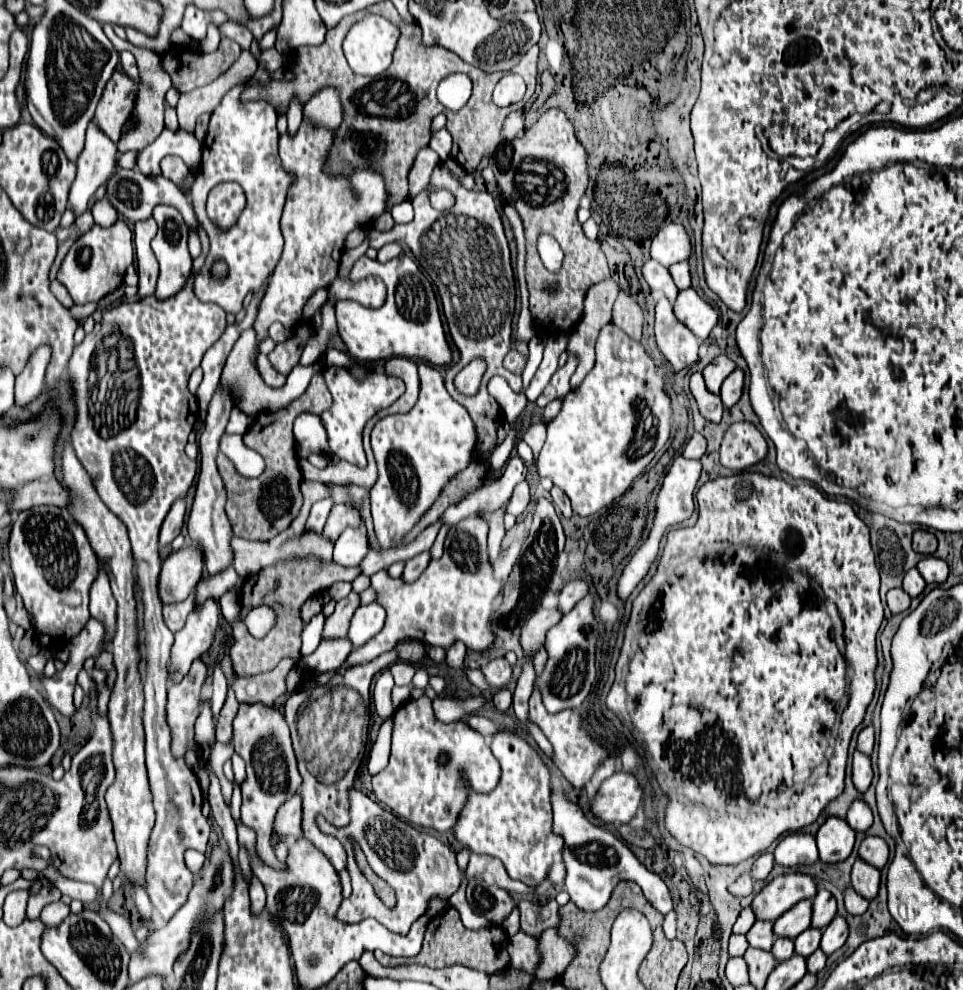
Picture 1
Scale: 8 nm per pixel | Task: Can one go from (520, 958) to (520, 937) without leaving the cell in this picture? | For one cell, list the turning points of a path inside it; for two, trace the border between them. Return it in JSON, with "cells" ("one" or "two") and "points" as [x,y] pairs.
{"cells":"one","points":[[524,948]]}

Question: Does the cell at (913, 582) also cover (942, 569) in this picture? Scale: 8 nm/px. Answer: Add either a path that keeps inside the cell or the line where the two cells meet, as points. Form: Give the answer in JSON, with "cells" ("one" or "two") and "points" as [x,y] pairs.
{"cells":"two","points":[[916,567],[916,569],[921,573],[921,576],[923,576],[923,578],[925,579],[926,585]]}

